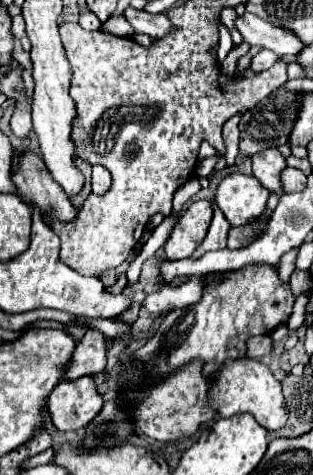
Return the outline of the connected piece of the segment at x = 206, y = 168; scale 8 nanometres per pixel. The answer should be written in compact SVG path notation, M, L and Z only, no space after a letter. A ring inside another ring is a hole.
M219 153L213 155L213 157L205 157L205 159L199 163L199 167L195 169L195 177L209 177L221 157L223 157L223 155L219 155Z

